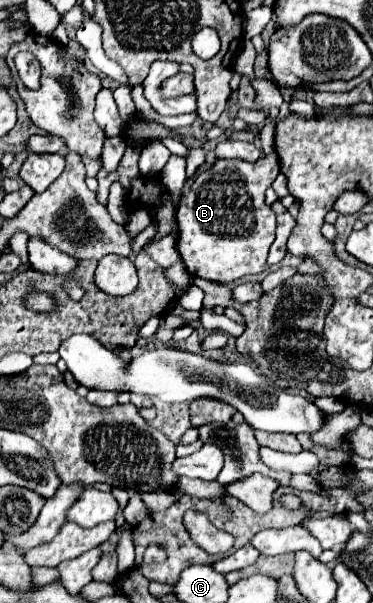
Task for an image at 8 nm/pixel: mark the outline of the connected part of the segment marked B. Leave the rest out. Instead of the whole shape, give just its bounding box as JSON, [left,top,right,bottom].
[176,153,278,285]

